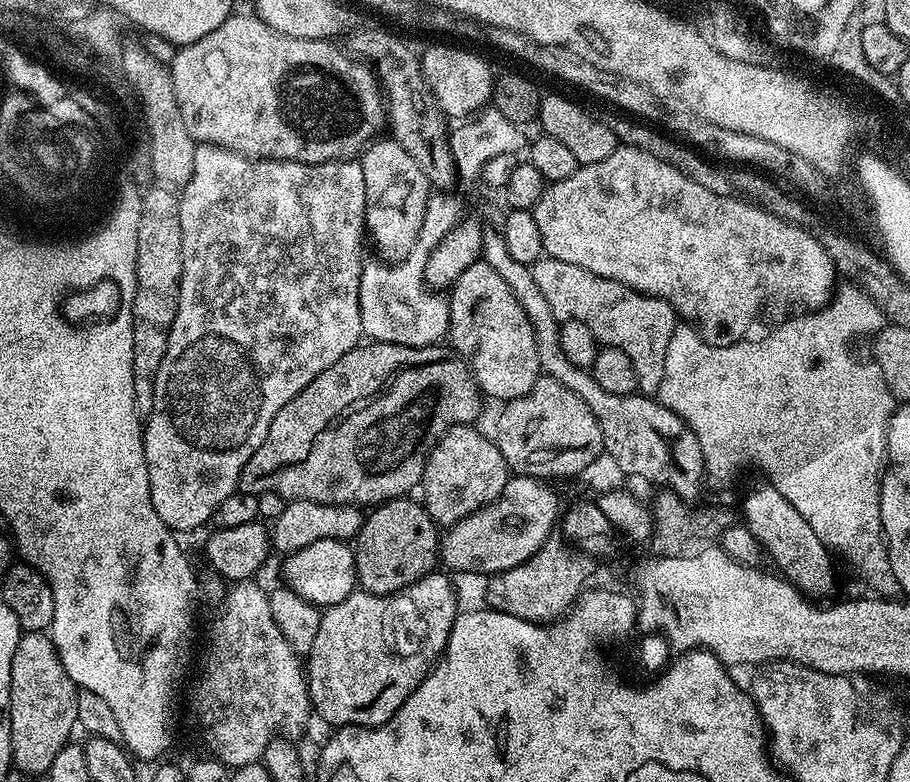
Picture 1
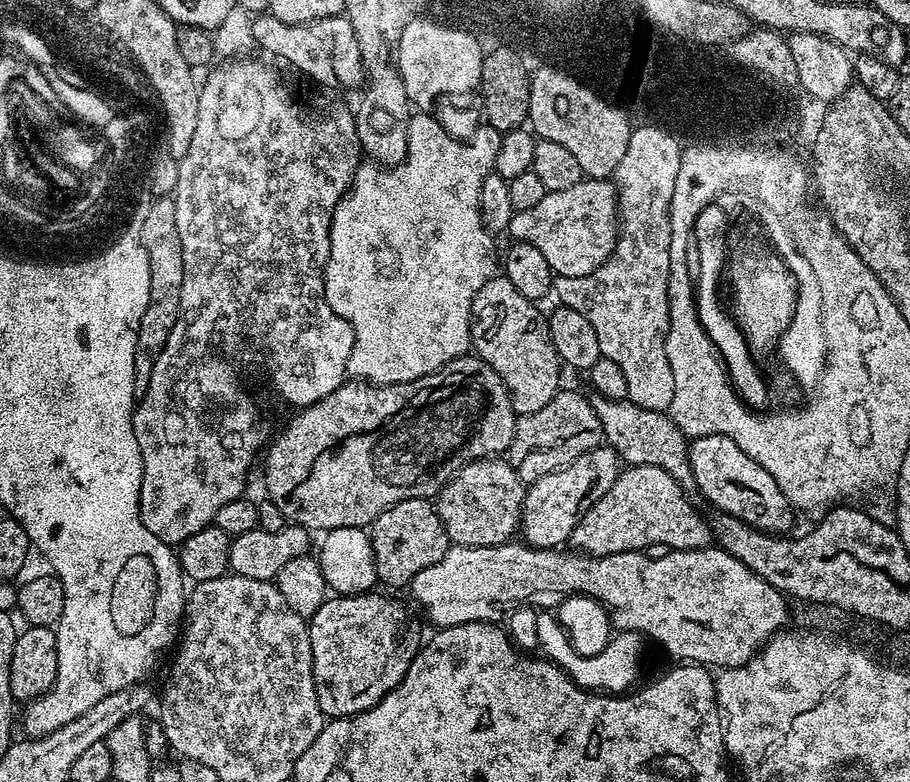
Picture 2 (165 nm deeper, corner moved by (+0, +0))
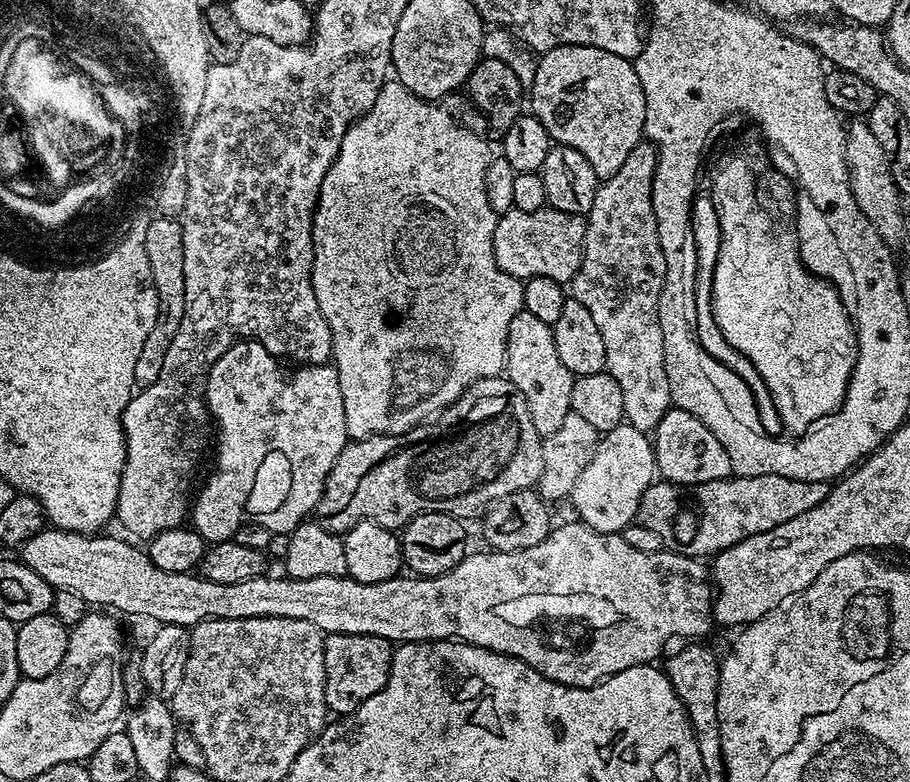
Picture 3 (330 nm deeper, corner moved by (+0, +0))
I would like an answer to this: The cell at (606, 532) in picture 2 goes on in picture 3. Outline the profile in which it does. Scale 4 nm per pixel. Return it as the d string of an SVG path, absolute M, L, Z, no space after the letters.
M782 474L733 475L727 480L685 486L661 479L642 494L636 520L648 532L660 536L665 549L683 556L715 558L719 552L759 532L774 530L806 510L814 510L826 498L829 481L806 482L782 478Z

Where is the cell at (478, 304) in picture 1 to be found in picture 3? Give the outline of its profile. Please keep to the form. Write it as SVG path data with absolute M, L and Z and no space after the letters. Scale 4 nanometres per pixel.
M523 310L514 314L514 322L510 322L506 338L504 372L509 382L522 394L522 398L526 398L534 430L538 430L542 438L554 434L554 430L562 426L566 414L572 411L570 390L574 377L570 370L566 370L562 358L558 358L551 324Z

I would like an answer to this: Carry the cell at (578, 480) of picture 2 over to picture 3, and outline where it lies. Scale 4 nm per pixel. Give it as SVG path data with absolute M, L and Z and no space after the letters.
M619 424L614 430L603 433L596 445L594 458L586 462L586 470L578 474L570 504L576 507L579 523L595 532L623 533L628 523L636 520L642 494L657 479L656 449L653 441L633 424Z

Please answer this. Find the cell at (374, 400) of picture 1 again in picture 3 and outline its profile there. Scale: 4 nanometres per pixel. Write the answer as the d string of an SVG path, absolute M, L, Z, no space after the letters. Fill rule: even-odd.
M503 375L475 380L451 406L444 409L444 411L439 413L431 422L420 424L418 427L409 430L409 432L404 432L401 436L371 436L365 440L352 440L349 442L342 450L342 454L338 454L338 458L326 478L324 493L320 499L320 503L316 506L315 515L318 517L318 523L327 530L327 532L337 534L349 532L355 524L360 524L364 520L374 522L383 528L400 530L403 529L404 525L411 522L415 516L423 512L448 512L451 516L457 518L472 516L475 514L476 508L478 512L478 510L492 504L495 500L501 500L510 494L521 492L527 488L535 489L540 483L540 475L542 474L543 449L544 441L538 434L538 430L534 430L534 422L530 418L530 410L526 406L526 398L522 398L522 394L519 390ZM466 492L468 492L469 500L450 500Z

